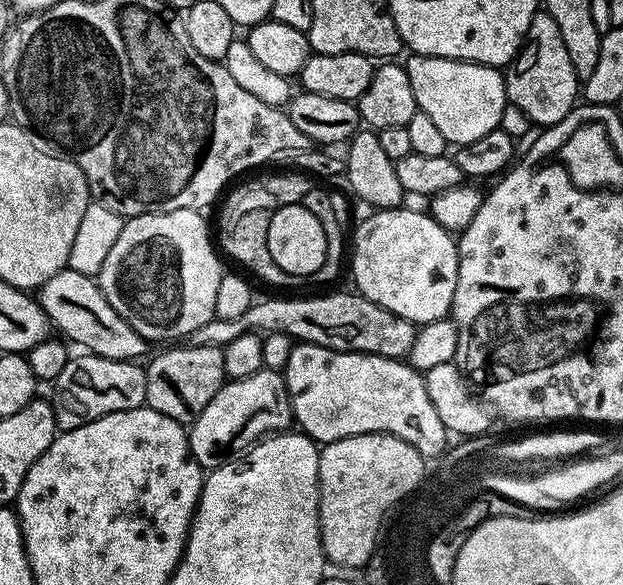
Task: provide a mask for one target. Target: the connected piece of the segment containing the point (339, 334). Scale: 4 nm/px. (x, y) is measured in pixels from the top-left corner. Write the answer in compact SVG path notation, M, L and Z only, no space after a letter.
M359 293L352 295L312 295L309 299L257 298L242 317L230 321L213 318L206 325L198 325L186 336L187 346L210 345L223 347L236 337L249 333L286 333L293 341L313 343L331 351L357 351L363 355L381 355L387 359L407 360L414 345L417 324L382 309Z

